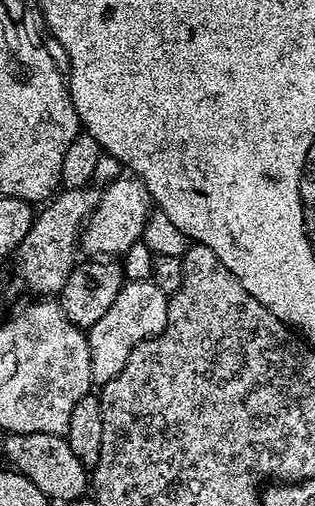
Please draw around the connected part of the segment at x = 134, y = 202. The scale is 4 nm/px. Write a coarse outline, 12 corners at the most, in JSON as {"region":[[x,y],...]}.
{"region":[[124,174],[103,189],[80,233],[88,258],[141,243],[154,205]]}

